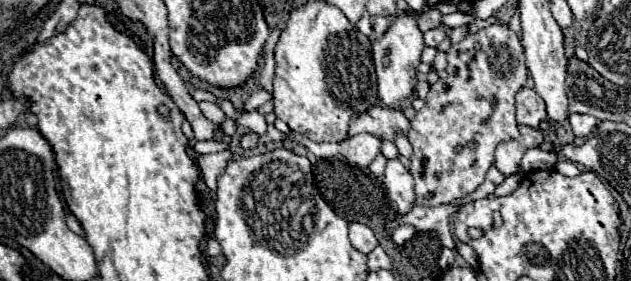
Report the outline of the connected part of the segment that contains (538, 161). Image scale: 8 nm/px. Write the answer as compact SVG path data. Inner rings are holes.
M535 147L535 149L529 149L529 151L523 155L519 169L521 169L523 173L537 171L537 169L553 169L555 163L557 163L557 155L555 155L555 153L549 153L549 151L543 151L543 149Z

